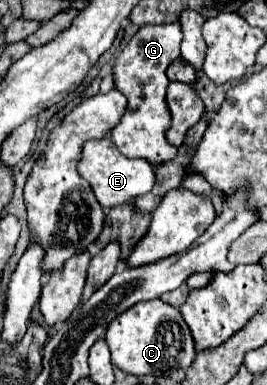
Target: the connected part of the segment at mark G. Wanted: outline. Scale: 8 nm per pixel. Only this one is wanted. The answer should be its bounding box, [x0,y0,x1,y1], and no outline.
[110,22,182,166]

